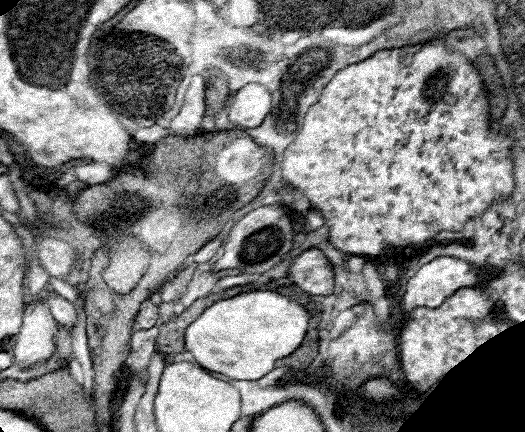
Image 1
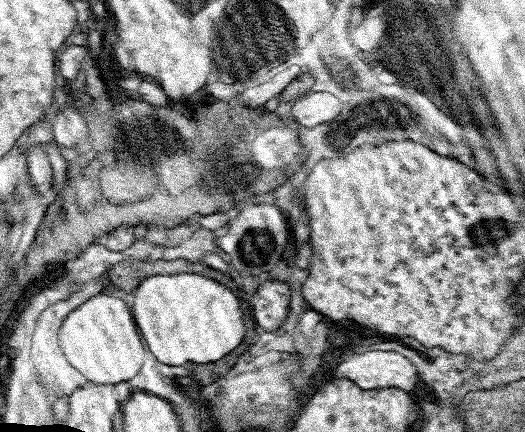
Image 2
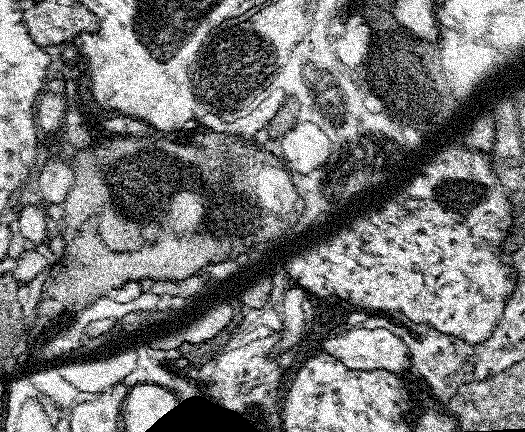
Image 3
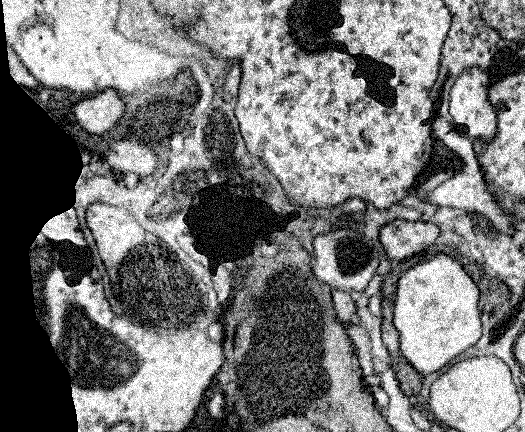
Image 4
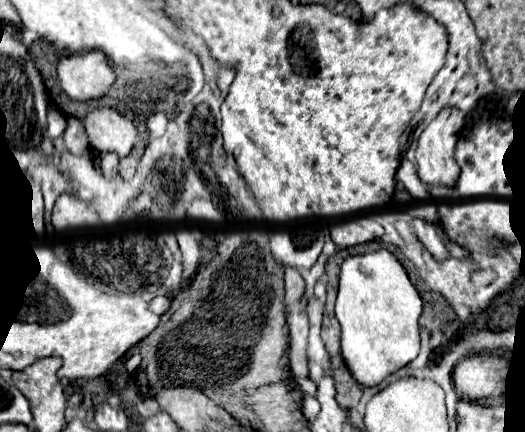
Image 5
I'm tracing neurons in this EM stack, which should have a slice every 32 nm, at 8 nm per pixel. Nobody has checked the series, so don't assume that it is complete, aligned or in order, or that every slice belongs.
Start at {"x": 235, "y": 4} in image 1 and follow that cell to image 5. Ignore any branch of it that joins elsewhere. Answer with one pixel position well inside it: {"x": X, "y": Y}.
{"x": 106, "y": 130}

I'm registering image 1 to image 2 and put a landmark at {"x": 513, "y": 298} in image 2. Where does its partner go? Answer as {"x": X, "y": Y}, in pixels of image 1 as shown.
{"x": 495, "y": 124}

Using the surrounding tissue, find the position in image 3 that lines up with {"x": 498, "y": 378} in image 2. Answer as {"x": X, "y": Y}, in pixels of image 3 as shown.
{"x": 491, "y": 363}

